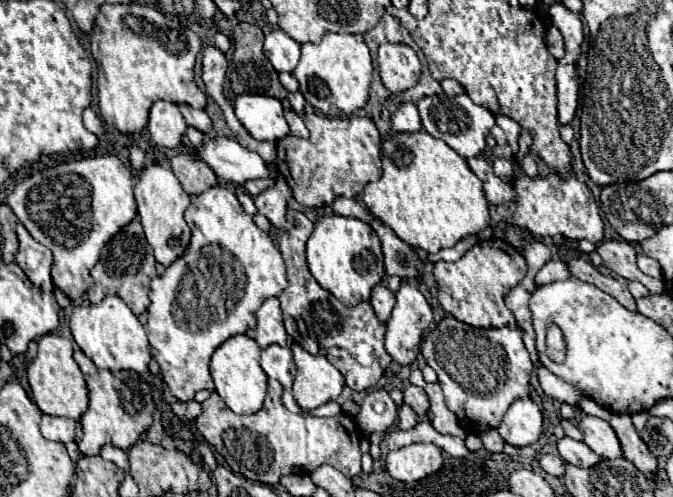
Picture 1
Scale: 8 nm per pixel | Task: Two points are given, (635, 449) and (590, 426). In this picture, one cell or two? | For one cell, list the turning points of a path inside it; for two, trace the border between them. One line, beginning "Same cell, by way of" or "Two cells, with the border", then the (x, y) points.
Two cells, with the border (610, 421), (611, 428), (615, 430), (615, 434), (617, 434), (617, 438), (619, 438), (619, 442), (621, 443), (623, 457)

